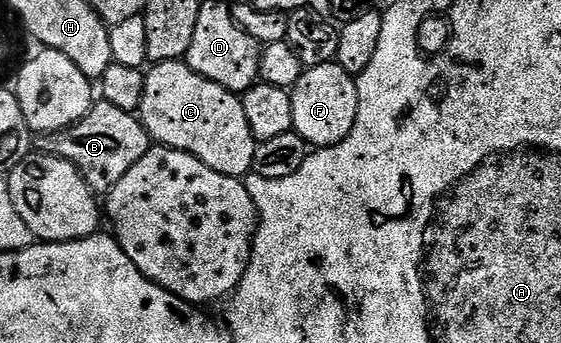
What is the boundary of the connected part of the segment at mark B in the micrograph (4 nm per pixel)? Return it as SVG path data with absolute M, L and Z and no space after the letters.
M102 100L96 101L91 111L84 118L72 124L66 130L46 135L42 139L42 149L48 154L56 154L72 162L81 172L81 176L95 191L96 195L106 195L145 156L153 143L142 122L135 114L125 112L121 108L113 108L113 104Z

